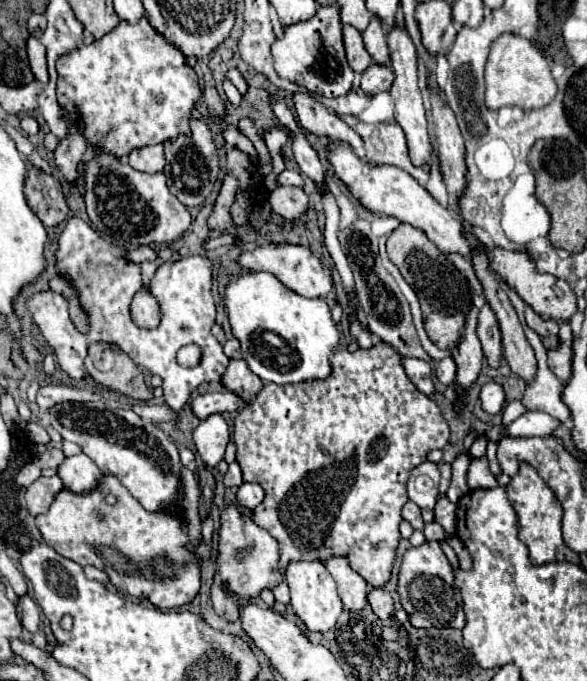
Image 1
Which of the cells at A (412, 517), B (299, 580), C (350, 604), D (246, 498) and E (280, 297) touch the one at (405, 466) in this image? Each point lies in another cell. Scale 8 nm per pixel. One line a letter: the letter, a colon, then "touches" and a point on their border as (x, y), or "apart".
A: touches (401, 509)
B: touches (302, 560)
C: touches (350, 567)
D: touches (260, 487)
E: touches (308, 379)

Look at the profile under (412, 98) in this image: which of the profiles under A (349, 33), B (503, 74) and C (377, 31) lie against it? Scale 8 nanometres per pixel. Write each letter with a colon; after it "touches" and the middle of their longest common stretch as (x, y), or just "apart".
A: apart
B: apart
C: touches (388, 47)

